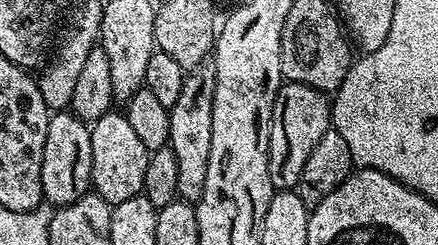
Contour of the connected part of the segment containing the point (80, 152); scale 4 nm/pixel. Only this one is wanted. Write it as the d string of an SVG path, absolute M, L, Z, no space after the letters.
M55 112L51 114L49 120L49 128L47 129L47 135L45 136L45 152L43 153L43 159L41 160L41 188L43 189L44 199L49 203L52 202L52 207L58 208L61 206L68 206L73 204L73 200L77 200L83 194L88 193L92 189L91 185L91 169L93 168L93 144L91 143L91 127L83 119L78 118L74 112Z

